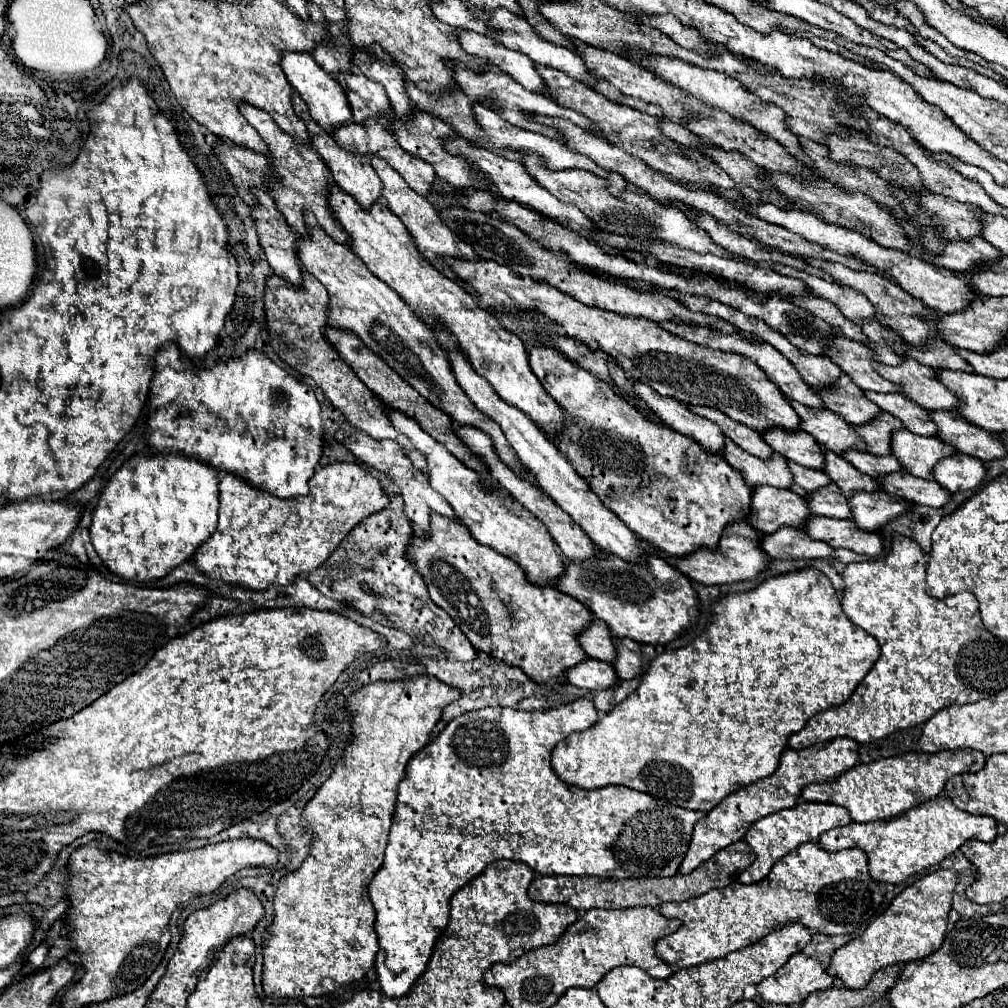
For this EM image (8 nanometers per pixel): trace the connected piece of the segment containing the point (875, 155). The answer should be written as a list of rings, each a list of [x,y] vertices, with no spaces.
[[[826,136],[826,146],[828,146],[828,158],[842,162],[842,164],[852,164],[856,168],[870,168],[874,172],[878,172],[880,178],[888,178],[888,182],[898,182],[900,186],[910,184],[910,188],[916,192],[924,192],[924,184],[920,178],[920,172],[916,170],[916,166],[902,156],[900,152],[892,152],[890,148],[880,148],[878,144],[872,144],[872,140],[864,140],[864,136]]]

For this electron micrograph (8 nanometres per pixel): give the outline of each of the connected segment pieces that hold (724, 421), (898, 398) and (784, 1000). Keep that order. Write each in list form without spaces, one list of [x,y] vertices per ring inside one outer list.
[[[688,406],[692,412],[696,412],[698,416],[704,416],[712,422],[716,422],[720,426],[720,430],[732,440],[736,442],[742,450],[758,456],[758,458],[772,458],[774,450],[764,442],[764,438],[758,432],[752,432],[752,428],[744,428],[744,424],[736,424],[732,418],[724,416],[722,412],[714,410],[714,408],[704,408],[704,406]]]
[[[866,392],[866,396],[878,404],[884,412],[896,416],[902,420],[902,424],[920,436],[936,436],[938,428],[930,420],[930,412],[922,410],[920,404],[914,400],[908,400],[904,394],[876,394],[876,392]]]
[[[794,954],[774,976],[756,984],[758,996],[772,1004],[802,1004],[802,1000],[816,992],[830,988],[834,978],[824,972],[818,960],[804,954]]]

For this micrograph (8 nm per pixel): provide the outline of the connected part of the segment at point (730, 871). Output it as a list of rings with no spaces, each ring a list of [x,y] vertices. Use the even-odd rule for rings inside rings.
[[[740,840],[730,844],[728,848],[714,854],[700,868],[682,876],[676,874],[672,878],[632,878],[632,880],[604,880],[598,876],[534,876],[528,896],[534,902],[552,902],[552,904],[568,904],[576,910],[590,908],[632,908],[632,906],[660,906],[662,902],[682,902],[694,896],[702,896],[712,888],[724,888],[738,880],[740,872],[754,862],[752,848]]]

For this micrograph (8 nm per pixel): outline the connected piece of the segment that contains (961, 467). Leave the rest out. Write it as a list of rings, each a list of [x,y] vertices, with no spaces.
[[[954,454],[946,460],[940,460],[940,464],[936,464],[934,478],[940,486],[948,488],[954,494],[958,490],[978,488],[986,478],[986,468],[984,462],[974,456]]]

